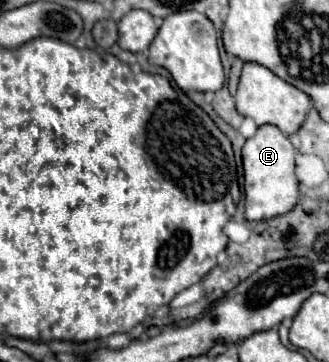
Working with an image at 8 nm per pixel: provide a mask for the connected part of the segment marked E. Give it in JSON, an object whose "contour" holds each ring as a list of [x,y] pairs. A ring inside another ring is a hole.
{"contour":[[[271,124],[257,128],[257,134],[243,146],[243,168],[245,168],[245,218],[247,220],[269,220],[273,216],[293,210],[299,198],[295,178],[295,148],[289,138]]]}

